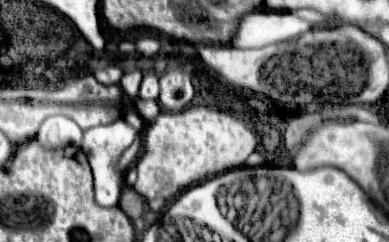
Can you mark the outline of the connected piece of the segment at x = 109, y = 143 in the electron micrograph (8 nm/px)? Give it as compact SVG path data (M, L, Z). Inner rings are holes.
M124 119L84 131L82 149L88 155L88 161L90 161L90 167L94 173L94 199L100 207L116 207L118 205L118 197L122 191L122 177L116 173L116 161L122 155L122 151L126 147L130 147L130 143L136 139L136 135L138 135L138 131L132 125L128 125Z

